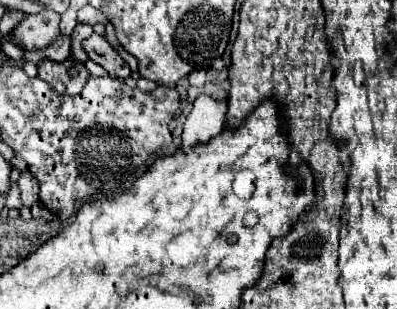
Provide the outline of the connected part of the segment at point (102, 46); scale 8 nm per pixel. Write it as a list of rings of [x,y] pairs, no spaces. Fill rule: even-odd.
[[[95,33],[95,35],[87,37],[87,39],[83,39],[81,47],[85,49],[87,57],[91,61],[95,61],[97,65],[101,65],[109,75],[115,75],[119,79],[129,77],[129,73],[131,73],[129,65],[117,55],[117,51],[107,43],[107,39],[103,35]]]

